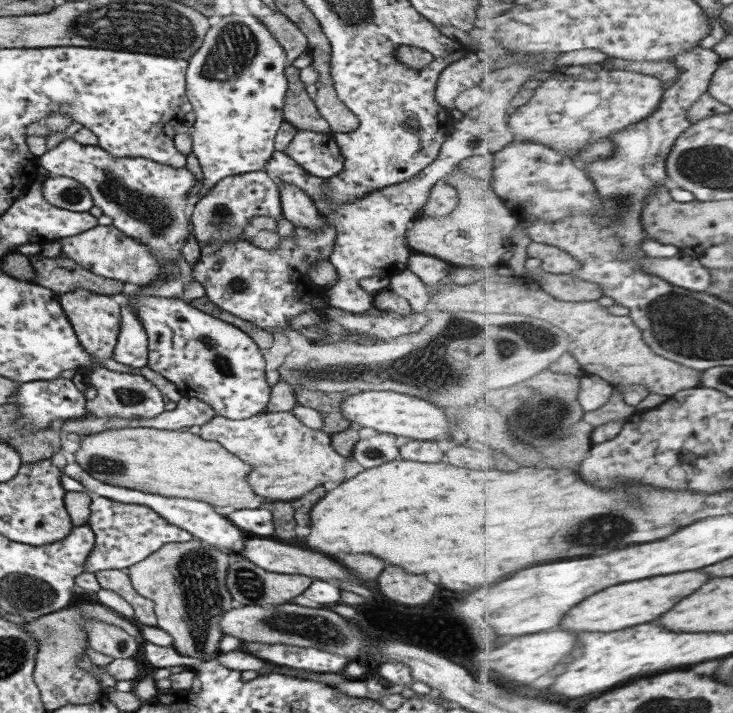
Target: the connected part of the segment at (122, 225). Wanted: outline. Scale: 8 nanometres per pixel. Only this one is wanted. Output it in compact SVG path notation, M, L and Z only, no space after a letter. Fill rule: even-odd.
M72 139L61 140L53 149L38 158L38 164L48 171L51 177L67 177L80 182L89 191L93 206L101 209L101 214L111 218L117 230L149 246L151 253L163 261L162 276L149 287L126 289L129 297L149 295L165 298L182 296L180 269L177 256L185 239L191 235L188 218L188 195L197 180L185 168L173 168L151 162L147 158L115 158L102 152L97 146L79 145Z

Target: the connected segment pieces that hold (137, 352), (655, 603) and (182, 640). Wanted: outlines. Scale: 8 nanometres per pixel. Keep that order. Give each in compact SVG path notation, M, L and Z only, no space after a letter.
M129 304L120 307L119 324L118 340L110 358L132 369L143 368L147 364L147 334Z
M685 572L685 574L649 578L645 582L627 582L621 586L613 586L577 604L576 608L565 616L565 620L560 622L559 629L571 633L611 633L649 623L659 618L661 614L669 612L685 596L697 592L707 580L709 576L703 572Z
M195 538L187 542L167 543L144 560L125 569L133 590L153 601L156 627L172 638L177 654L204 662L217 656L220 631L217 620L231 608L231 596L225 588L225 570L229 556L211 546L201 546Z

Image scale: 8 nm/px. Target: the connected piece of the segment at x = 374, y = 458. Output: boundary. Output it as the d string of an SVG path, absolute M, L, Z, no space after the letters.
M377 433L364 440L358 440L350 453L350 458L357 461L363 468L373 468L383 462L395 460L399 456L394 443L395 436Z

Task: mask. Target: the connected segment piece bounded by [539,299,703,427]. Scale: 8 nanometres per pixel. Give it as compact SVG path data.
M553 300L551 304L541 304L539 316L551 320L555 326L569 332L573 338L572 356L579 360L585 374L603 376L615 386L615 394L611 402L607 402L605 408L586 412L584 420L594 427L607 425L609 422L629 418L637 412L629 403L623 402L619 390L631 386L631 384L649 384L651 392L655 394L673 396L683 390L701 386L703 370L693 370L689 366L683 366L673 359L665 358L657 354L655 350L644 340L643 331L633 318L628 315L614 316L607 312L607 307L601 306L597 301L589 302L565 302L565 300Z

